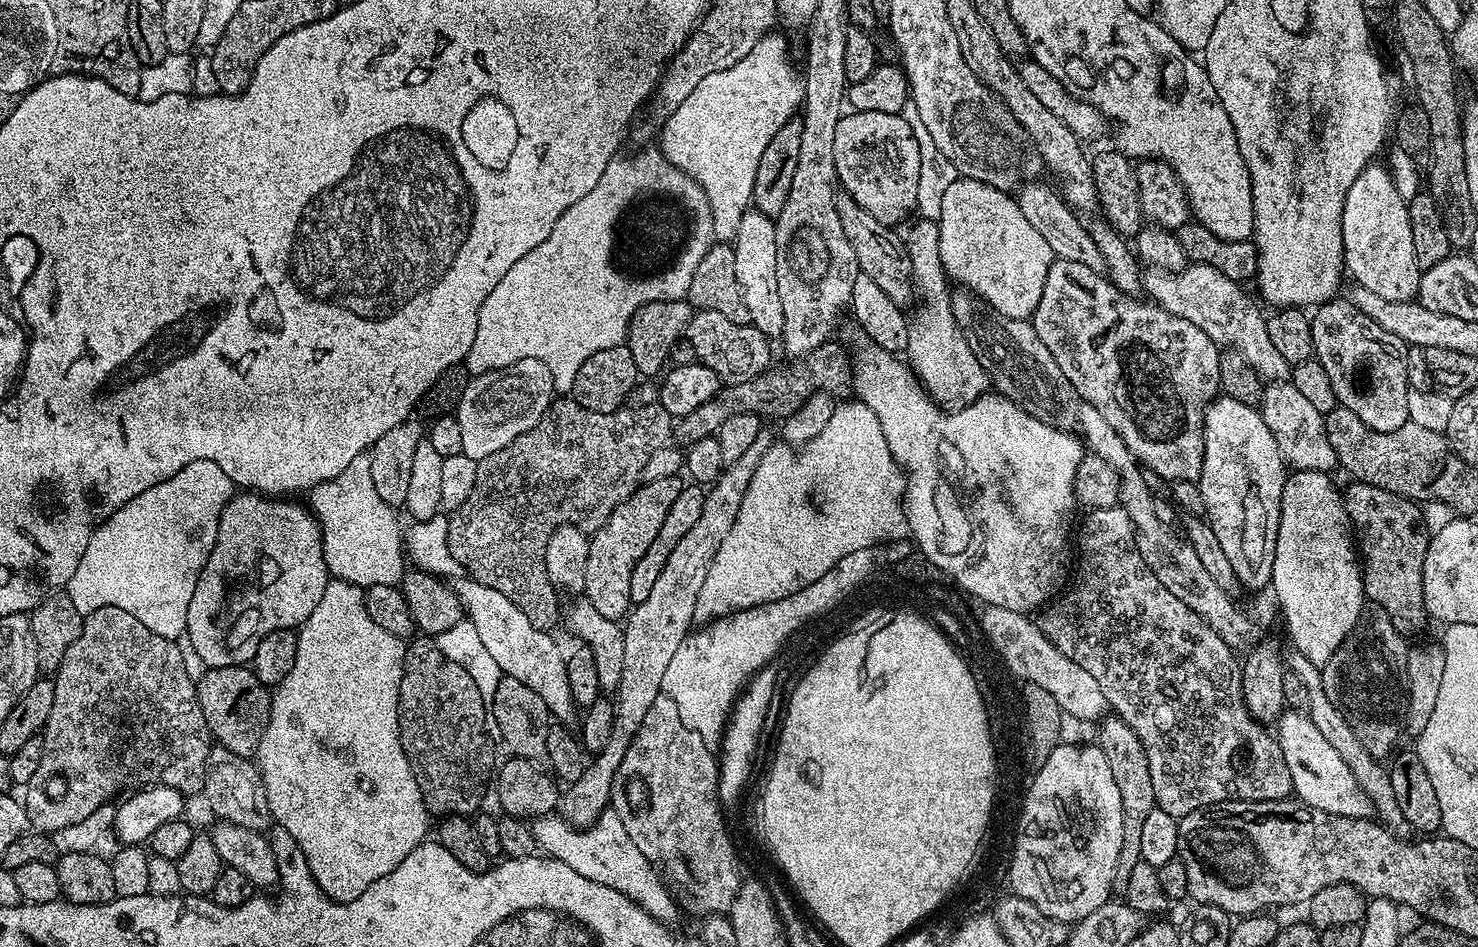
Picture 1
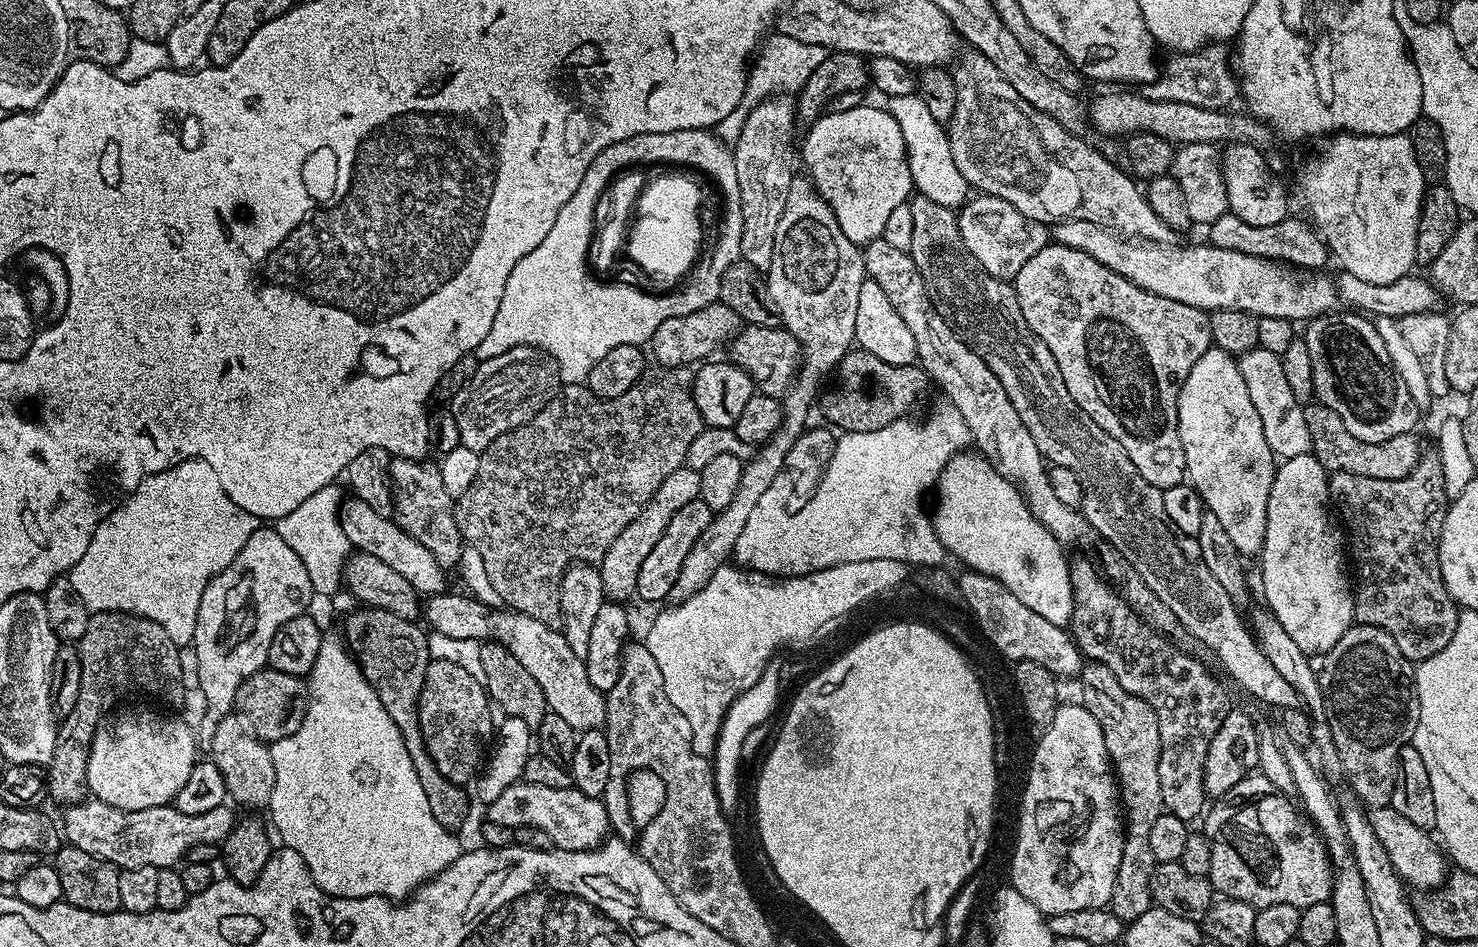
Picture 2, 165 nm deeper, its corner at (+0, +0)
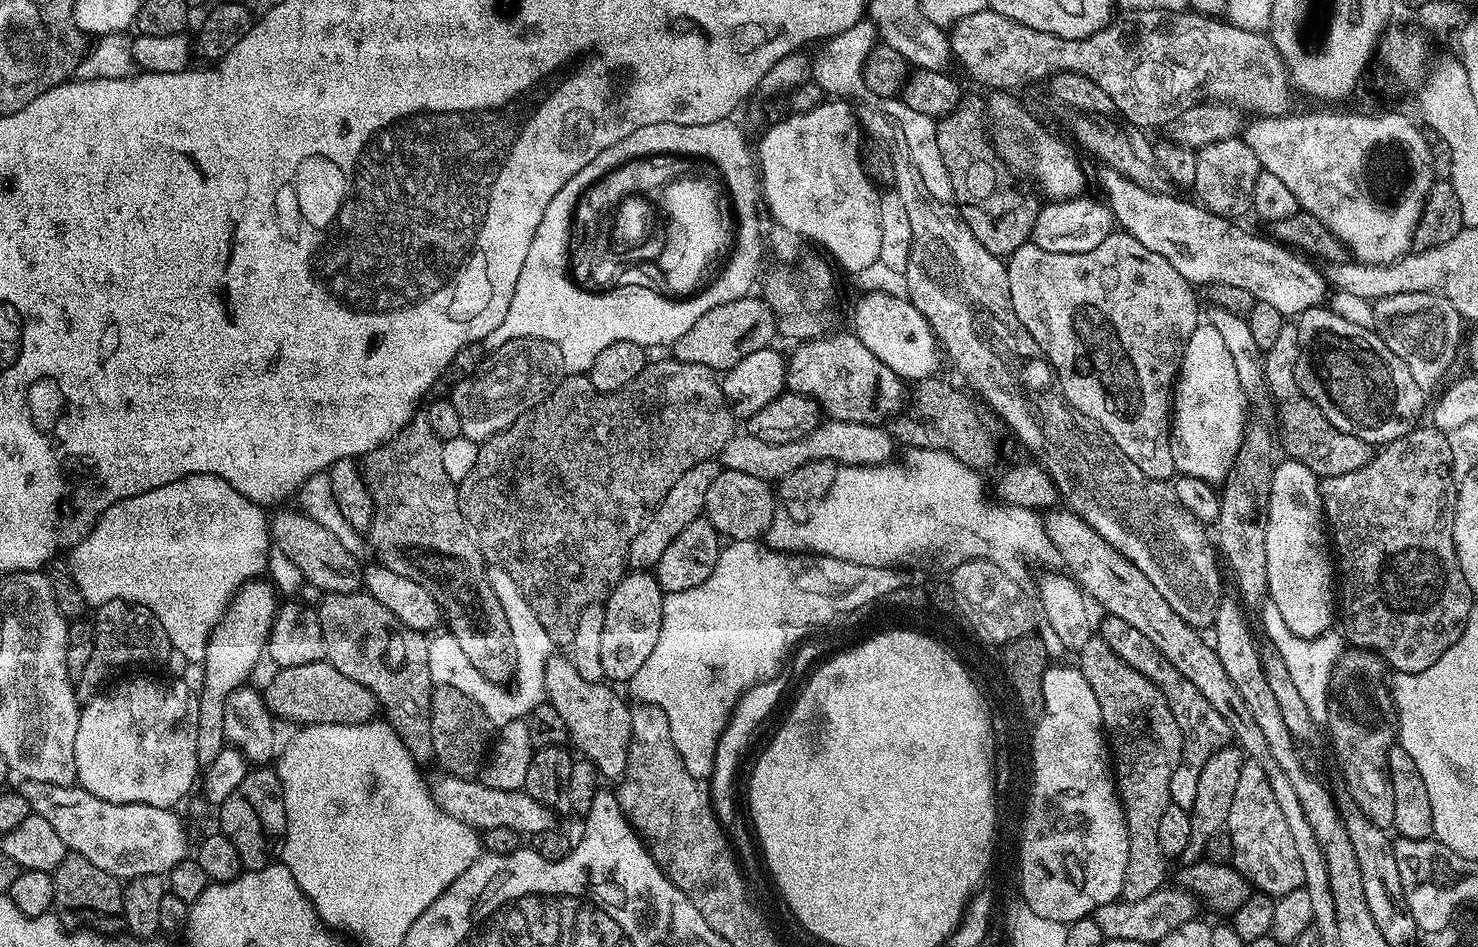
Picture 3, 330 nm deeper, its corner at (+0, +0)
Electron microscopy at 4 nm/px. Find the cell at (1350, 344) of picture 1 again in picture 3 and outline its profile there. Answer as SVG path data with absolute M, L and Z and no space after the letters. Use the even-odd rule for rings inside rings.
M1328 306L1306 309L1295 323L1298 326L1298 362L1294 366L1294 378L1298 378L1300 395L1314 402L1338 430L1354 434L1354 438L1362 438L1367 444L1383 446L1417 427L1419 420L1416 419L1424 408L1425 389L1414 382L1410 370L1406 370L1406 362L1391 352L1372 328L1346 322L1346 318L1334 314Z

